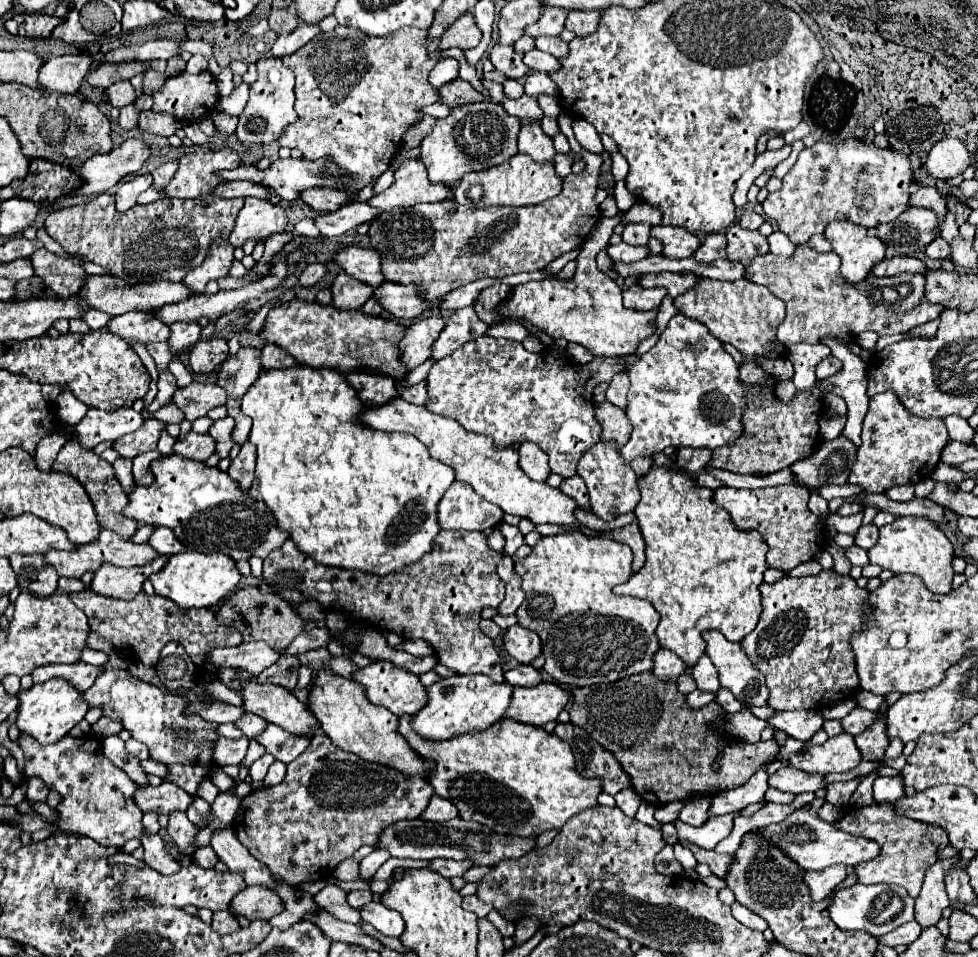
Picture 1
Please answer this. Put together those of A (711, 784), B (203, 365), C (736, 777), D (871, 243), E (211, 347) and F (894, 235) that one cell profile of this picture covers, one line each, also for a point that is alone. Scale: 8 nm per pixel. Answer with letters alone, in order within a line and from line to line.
A C
B E
D
F

